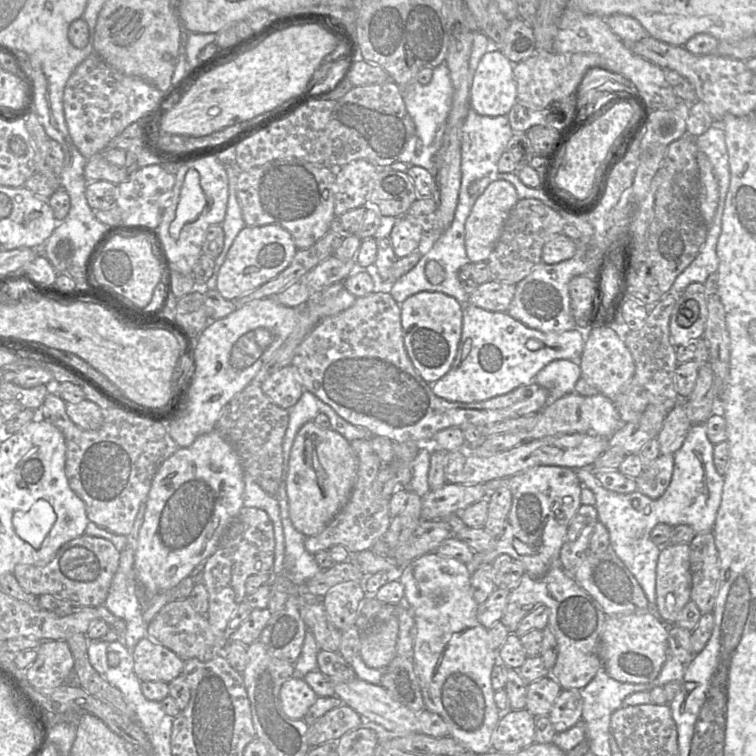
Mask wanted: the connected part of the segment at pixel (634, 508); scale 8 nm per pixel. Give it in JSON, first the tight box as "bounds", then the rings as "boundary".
{"bounds":[575,423,724,613],"boundary":[[[706,423],[693,424],[681,448],[674,453],[671,482],[665,493],[657,499],[651,499],[638,490],[629,494],[608,490],[600,484],[590,468],[575,469],[582,484],[581,503],[596,507],[599,521],[609,531],[611,548],[641,585],[650,610],[655,613],[656,570],[661,547],[652,542],[650,532],[659,523],[673,527],[689,525],[696,535],[712,531],[724,486],[724,476],[717,472],[714,465],[714,446],[707,437]]]}

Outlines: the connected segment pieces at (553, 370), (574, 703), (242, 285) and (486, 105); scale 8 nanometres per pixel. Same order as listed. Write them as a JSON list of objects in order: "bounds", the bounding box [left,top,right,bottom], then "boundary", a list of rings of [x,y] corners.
[{"bounds":[534,359,582,402],"boundary":[[[556,359],[548,363],[535,376],[534,382],[548,391],[548,402],[575,392],[575,384],[582,376],[579,364],[570,359]]]},{"bounds":[548,689,583,733],"boundary":[[[580,689],[562,690],[548,715],[557,733],[576,725],[582,718],[583,698]]]},{"bounds":[216,225,297,300],"boundary":[[[278,225],[245,226],[235,238],[220,267],[216,290],[223,298],[236,300],[277,277],[289,266],[297,250],[291,234]]]},{"bounds":[470,47,517,116],"boundary":[[[496,47],[485,52],[474,73],[470,107],[483,116],[504,116],[517,102],[514,64]]]}]

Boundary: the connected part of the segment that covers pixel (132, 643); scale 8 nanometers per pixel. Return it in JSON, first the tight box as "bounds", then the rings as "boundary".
{"bounds":[104,543,147,653],"boundary":[[[127,543],[121,551],[118,569],[112,580],[104,606],[126,623],[125,647],[132,653],[137,643],[147,636],[147,625],[137,598],[134,571],[135,548]]]}

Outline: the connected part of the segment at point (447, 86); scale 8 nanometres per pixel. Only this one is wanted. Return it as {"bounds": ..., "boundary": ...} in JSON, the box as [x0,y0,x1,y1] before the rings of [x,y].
{"bounds":[398,63,453,177],"boundary":[[[445,63],[433,68],[431,81],[423,85],[415,81],[401,87],[406,110],[415,123],[415,134],[409,139],[398,161],[420,166],[435,177],[435,155],[442,146],[446,121],[452,105],[453,85]]]}

